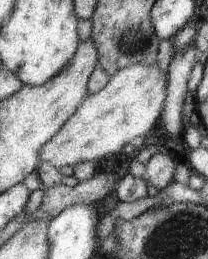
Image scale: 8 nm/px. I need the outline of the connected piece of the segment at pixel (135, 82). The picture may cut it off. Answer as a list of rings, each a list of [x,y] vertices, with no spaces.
[[[137,63],[126,66],[110,76],[105,88],[79,105],[77,112],[57,133],[42,146],[40,162],[49,162],[59,170],[62,166],[75,166],[93,160],[100,164],[105,156],[123,155],[124,146],[136,136],[144,136],[161,120],[169,92],[169,76],[161,72],[157,63]]]

